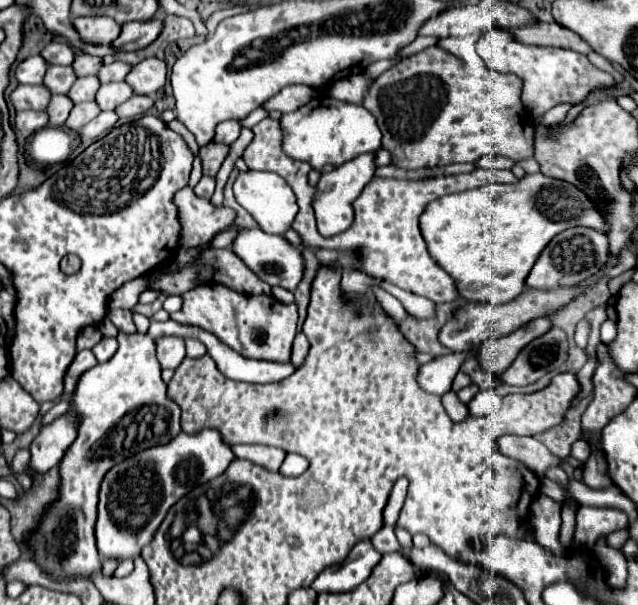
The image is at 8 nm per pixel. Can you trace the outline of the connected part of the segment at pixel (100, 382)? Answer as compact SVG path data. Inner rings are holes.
M172 319L152 321L145 335L119 332L116 355L106 363L90 367L78 379L78 385L72 393L72 411L78 415L78 435L58 465L58 499L48 505L40 525L24 539L30 559L36 561L54 581L68 581L72 577L92 579L100 571L102 563L96 549L94 525L98 517L98 493L104 475L114 465L144 449L170 443L182 431L180 407L166 397L166 383L160 377L160 365L156 359L156 339L168 336L198 339L206 345L218 369L236 381L272 383L286 379L294 371L292 363L266 363L248 359L226 347L226 343L222 343L210 331L194 325L182 325Z

